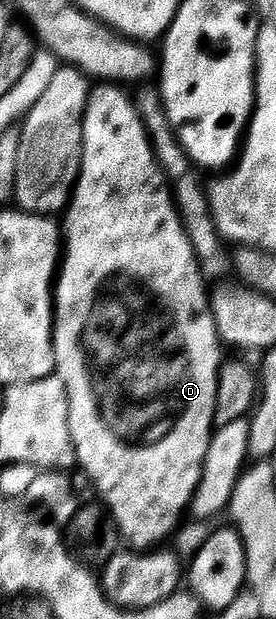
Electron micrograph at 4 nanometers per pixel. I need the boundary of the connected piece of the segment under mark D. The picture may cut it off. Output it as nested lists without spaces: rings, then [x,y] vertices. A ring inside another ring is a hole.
[[[99,86],[92,91],[91,97],[87,99],[87,109],[83,115],[83,161],[79,171],[79,180],[75,183],[75,191],[71,193],[71,203],[65,209],[65,215],[61,220],[61,240],[62,256],[57,279],[53,285],[53,311],[55,314],[55,333],[53,334],[53,346],[55,347],[55,367],[58,379],[61,381],[63,389],[67,391],[67,401],[69,402],[69,434],[75,447],[75,459],[78,467],[91,479],[95,485],[98,499],[105,505],[110,519],[119,527],[119,532],[128,540],[130,547],[135,550],[155,550],[160,547],[162,540],[167,540],[175,532],[175,527],[183,520],[183,512],[190,509],[191,499],[195,497],[195,491],[201,480],[203,467],[205,466],[205,454],[209,454],[209,442],[216,429],[215,427],[215,407],[217,406],[217,386],[219,385],[219,369],[225,363],[224,349],[221,347],[219,331],[215,325],[215,319],[211,313],[211,297],[209,288],[206,288],[205,277],[199,260],[195,256],[193,246],[189,242],[187,232],[183,229],[183,223],[179,221],[179,209],[175,206],[175,197],[171,190],[171,185],[163,174],[163,168],[157,162],[154,150],[151,149],[151,140],[147,136],[145,126],[141,122],[141,114],[135,108],[134,99],[130,95],[126,96],[124,89],[119,86]]]

